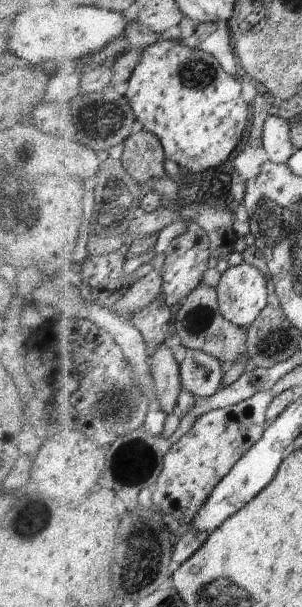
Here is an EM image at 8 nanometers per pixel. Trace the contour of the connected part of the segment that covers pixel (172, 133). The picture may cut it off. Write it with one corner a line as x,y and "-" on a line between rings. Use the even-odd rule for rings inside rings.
167,39
147,48
129,80
126,95
134,107
137,120
143,124
143,130
160,138
167,157
190,172
206,172
226,164
250,126
251,105
244,98
241,82
213,54
188,48
180,42

